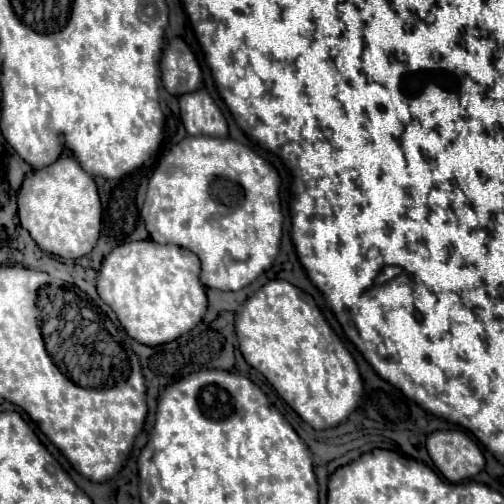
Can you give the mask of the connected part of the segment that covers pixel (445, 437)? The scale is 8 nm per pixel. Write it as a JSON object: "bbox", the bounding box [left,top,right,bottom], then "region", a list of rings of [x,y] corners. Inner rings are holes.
{"bbox":[426,430,484,482],"region":[[[460,430],[432,432],[426,450],[434,466],[450,482],[462,482],[484,470],[484,456],[476,442]]]}

